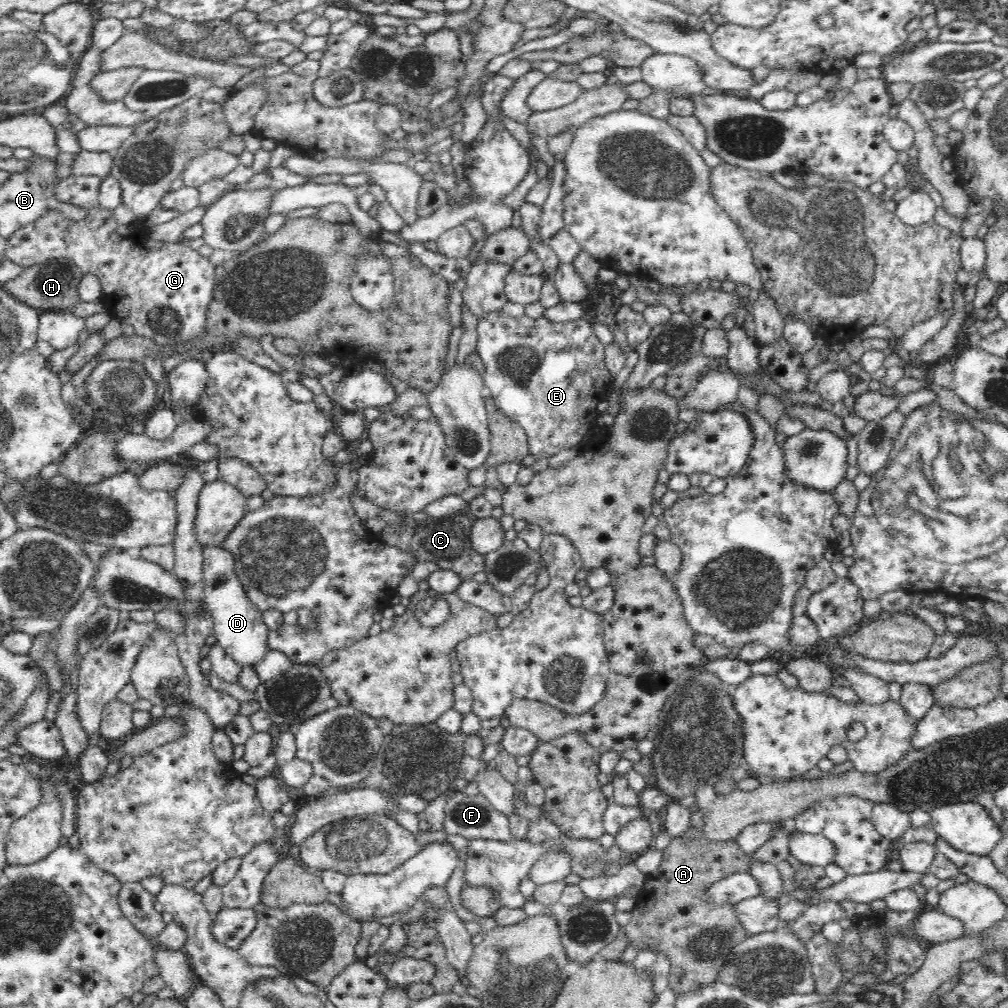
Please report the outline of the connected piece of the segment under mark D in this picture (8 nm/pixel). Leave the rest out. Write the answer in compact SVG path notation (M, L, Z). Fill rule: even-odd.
M211 544L203 545L203 571L205 580L204 604L213 616L213 631L220 646L224 647L241 667L257 665L271 651L268 637L270 628L264 623L262 611L250 602L234 571L236 558L228 550Z

